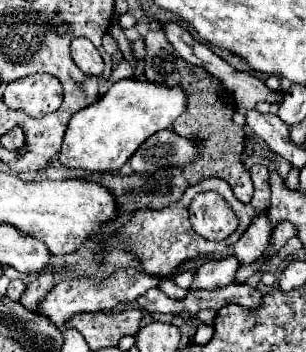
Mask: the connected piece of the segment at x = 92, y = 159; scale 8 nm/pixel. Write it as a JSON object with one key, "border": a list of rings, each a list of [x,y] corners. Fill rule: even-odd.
{"border":[[[135,78],[115,82],[99,102],[79,110],[67,128],[59,162],[67,168],[81,168],[87,172],[109,172],[119,170],[135,150],[155,132],[171,128],[175,118],[185,110],[185,96],[179,86],[167,88],[139,82]]]}

